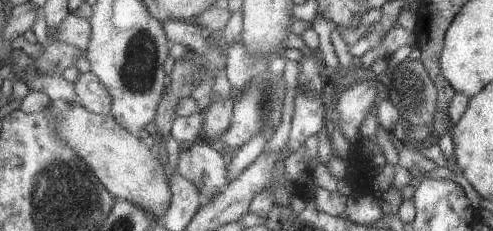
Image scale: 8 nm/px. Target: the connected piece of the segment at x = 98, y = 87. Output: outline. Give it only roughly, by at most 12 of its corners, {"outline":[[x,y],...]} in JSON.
{"outline":[[81,73],[77,102],[112,114],[114,98],[100,76]]}

